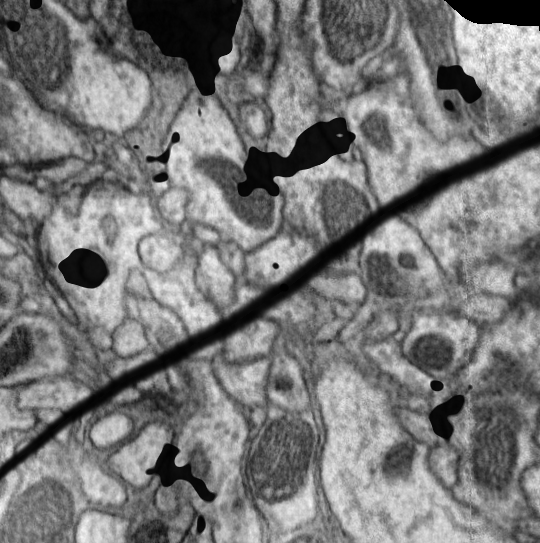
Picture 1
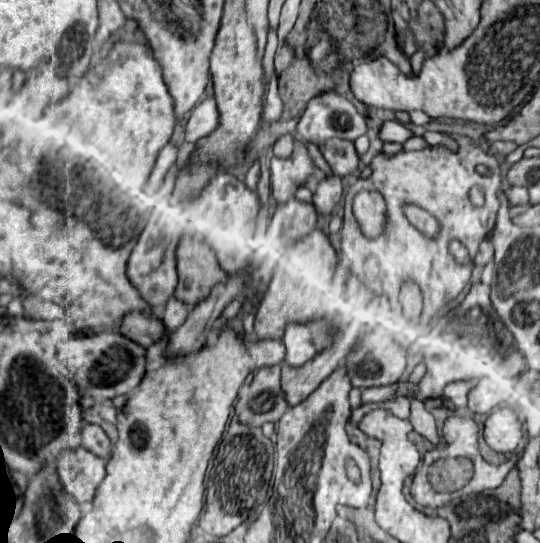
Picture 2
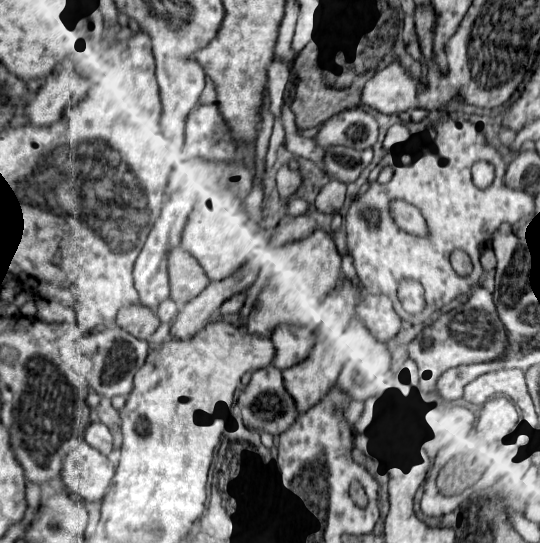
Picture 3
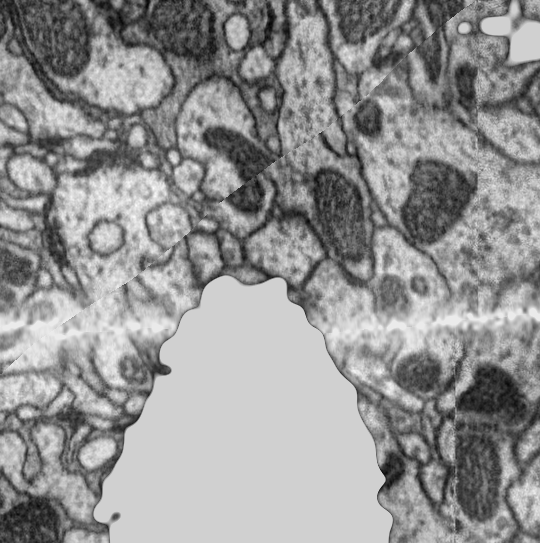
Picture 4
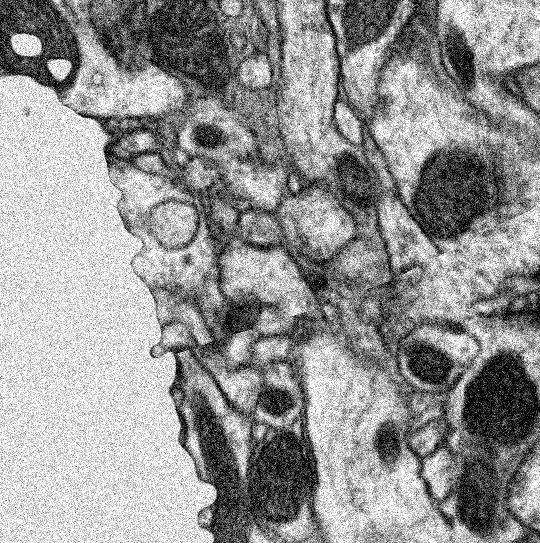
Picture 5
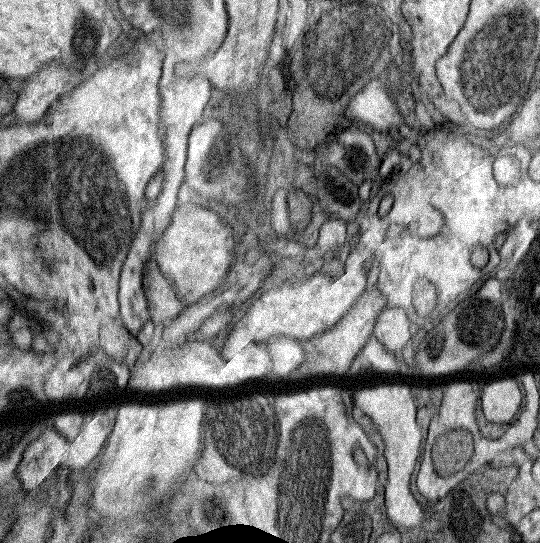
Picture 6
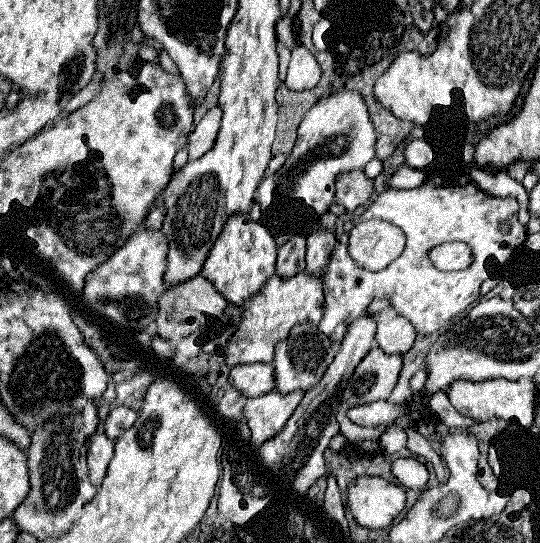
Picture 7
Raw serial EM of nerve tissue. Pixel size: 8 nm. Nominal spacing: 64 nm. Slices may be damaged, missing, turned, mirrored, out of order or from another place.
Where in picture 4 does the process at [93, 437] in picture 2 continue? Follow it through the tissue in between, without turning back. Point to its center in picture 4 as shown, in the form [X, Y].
[413, 445]

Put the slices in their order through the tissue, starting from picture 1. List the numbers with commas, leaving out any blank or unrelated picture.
1, 4, 7, 5, 2, 3, 6

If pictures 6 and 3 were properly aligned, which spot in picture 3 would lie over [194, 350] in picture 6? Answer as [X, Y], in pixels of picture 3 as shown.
[217, 324]

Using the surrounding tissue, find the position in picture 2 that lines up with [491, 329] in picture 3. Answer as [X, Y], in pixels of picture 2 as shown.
[482, 332]

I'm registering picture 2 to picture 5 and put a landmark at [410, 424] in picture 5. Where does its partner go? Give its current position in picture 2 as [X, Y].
[119, 430]

